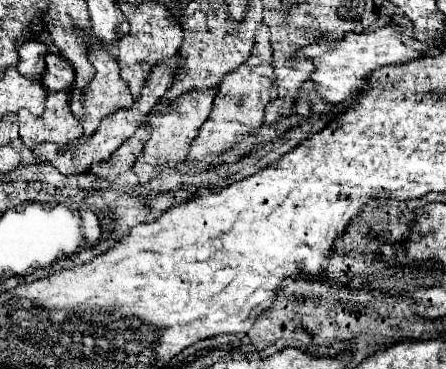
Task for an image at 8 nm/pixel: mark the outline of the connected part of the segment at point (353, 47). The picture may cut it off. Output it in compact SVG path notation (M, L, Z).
M384 26L374 32L362 32L362 34L348 32L340 42L334 42L334 44L320 40L306 48L300 48L294 56L312 60L314 72L310 74L310 82L314 84L316 94L328 104L340 104L340 102L346 102L348 98L354 98L362 90L362 86L366 86L366 78L374 70L385 65L415 60L420 57L420 52L404 46L404 42L400 40L400 34L394 32L392 26Z

